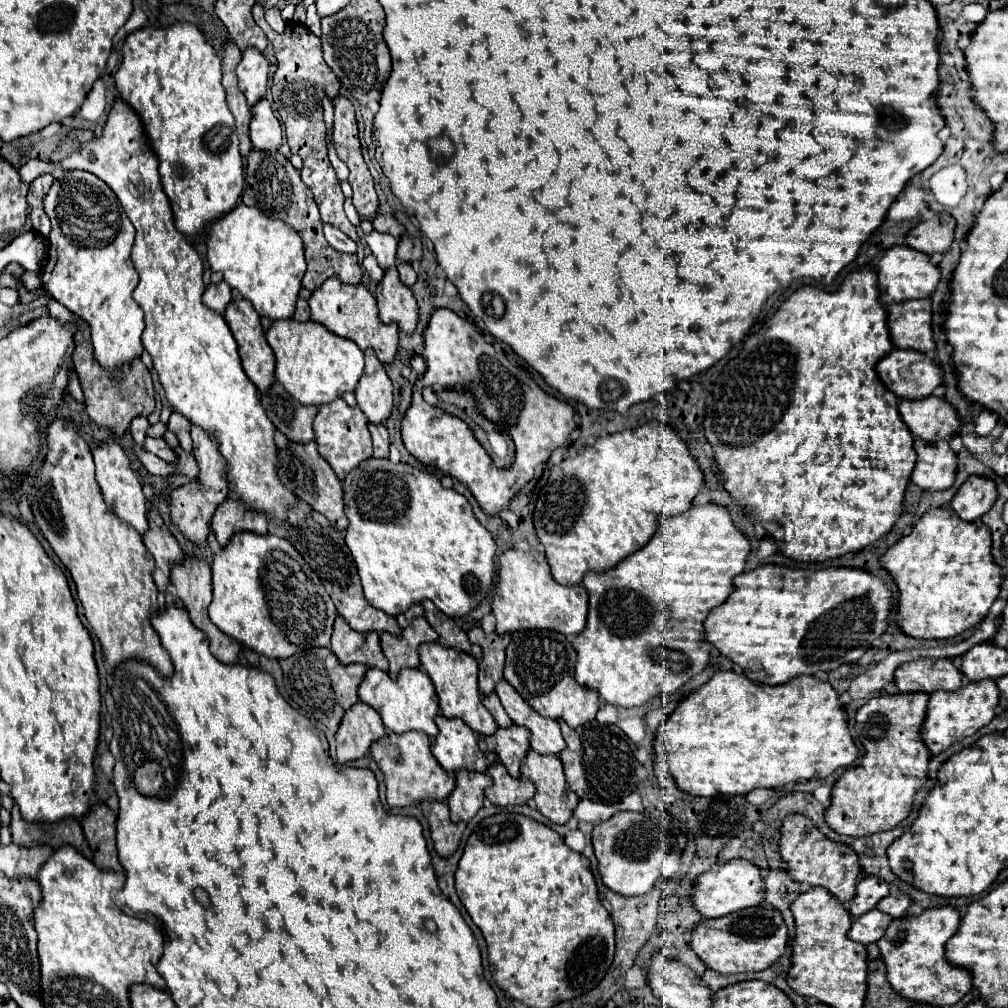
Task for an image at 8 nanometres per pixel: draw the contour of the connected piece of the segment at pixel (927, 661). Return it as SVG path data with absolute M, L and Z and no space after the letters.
M916 658L900 664L896 670L898 692L934 692L956 690L962 686L964 674L952 658Z

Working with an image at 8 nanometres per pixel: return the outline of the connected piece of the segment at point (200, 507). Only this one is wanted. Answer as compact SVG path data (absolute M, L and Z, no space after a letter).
M192 426L192 440L194 440L192 454L196 456L198 462L198 478L190 484L174 488L168 496L168 506L170 506L170 520L182 532L182 536L190 540L194 546L206 548L210 534L210 518L216 506L228 498L228 484L224 480L224 458L220 456L216 444L208 440L208 434L204 434L202 428Z

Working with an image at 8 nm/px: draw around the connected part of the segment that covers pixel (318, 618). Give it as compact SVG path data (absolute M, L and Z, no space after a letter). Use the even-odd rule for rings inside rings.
M238 532L232 536L226 548L222 548L212 562L212 584L214 584L214 598L208 606L210 620L230 638L246 644L258 654L264 654L268 658L290 658L296 652L302 652L306 648L316 646L330 646L332 636L332 624L338 616L334 602L330 600L328 592L324 590L320 578L314 574L314 570L306 564L306 560L300 556L300 552L284 538L266 534L252 534L252 532ZM294 602L304 606L300 614L294 612Z

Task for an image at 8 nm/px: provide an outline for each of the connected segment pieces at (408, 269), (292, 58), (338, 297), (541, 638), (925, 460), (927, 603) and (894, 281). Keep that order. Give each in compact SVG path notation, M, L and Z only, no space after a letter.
M398 264L398 272L400 272L400 280L402 280L402 284L406 284L406 286L414 286L414 282L416 282L416 272L414 272L414 266L408 266L408 264Z
M256 4L252 8L252 16L254 16L254 22L264 30L268 42L274 46L278 68L274 72L272 96L274 96L274 104L280 114L280 120L284 122L284 132L292 148L292 154L298 154L304 160L302 180L314 194L314 200L320 208L322 222L332 224L340 228L344 234L348 234L352 240L358 240L356 228L350 224L350 220L344 214L344 194L340 190L336 172L328 160L328 150L326 150L326 140L324 140L326 128L322 120L322 98L328 96L330 100L334 100L340 94L340 82L336 80L334 72L328 68L328 64L322 58L322 42L316 34L308 30L308 26L296 20L288 22L282 34L276 34L272 28L268 28L268 22L264 20L262 4Z
M328 278L318 290L312 292L312 298L308 300L310 310L312 310L312 320L326 326L330 332L354 340L362 350L374 348L376 356L382 364L390 364L398 352L398 326L392 324L382 324L378 318L378 308L376 308L376 298L372 292L364 286L350 286L342 284L338 278Z
M552 630L514 632L512 642L506 648L506 682L510 682L538 714L552 720L562 718L572 728L578 728L596 718L600 700L596 690L584 688L574 680L574 668L576 650L564 634L556 634Z
M916 438L914 450L916 450L918 458L916 458L916 466L912 472L912 482L916 486L920 486L922 490L948 490L956 480L956 468L958 468L958 454L950 448L948 440L926 442L926 440Z
M928 508L912 532L886 550L882 566L894 576L900 588L898 624L906 634L916 638L952 638L976 626L984 620L990 606L998 598L1002 582L1002 568L992 556L990 528L982 520L960 520L960 516L956 516L950 508Z
M892 246L892 248L888 248L884 258L876 264L876 272L878 272L880 298L884 300L884 304L930 296L936 290L936 286L942 278L938 264L934 264L928 254L922 254L922 252L918 252L910 246Z

